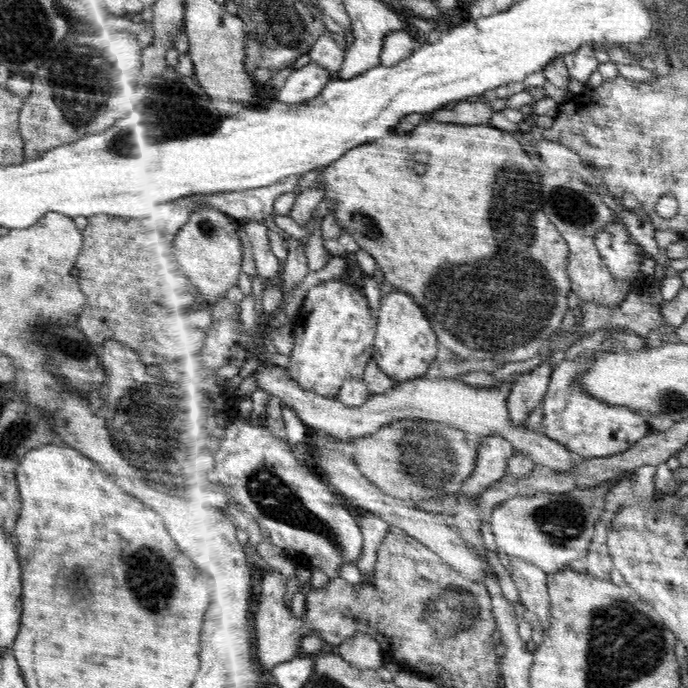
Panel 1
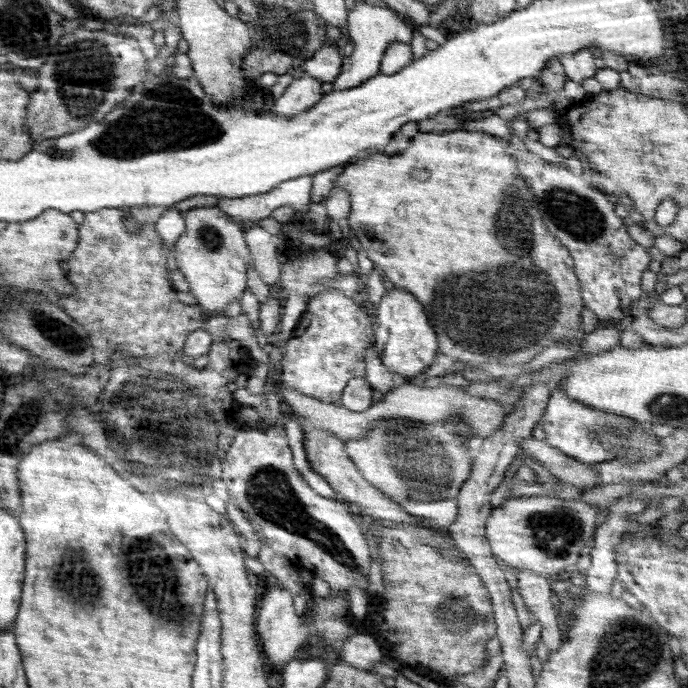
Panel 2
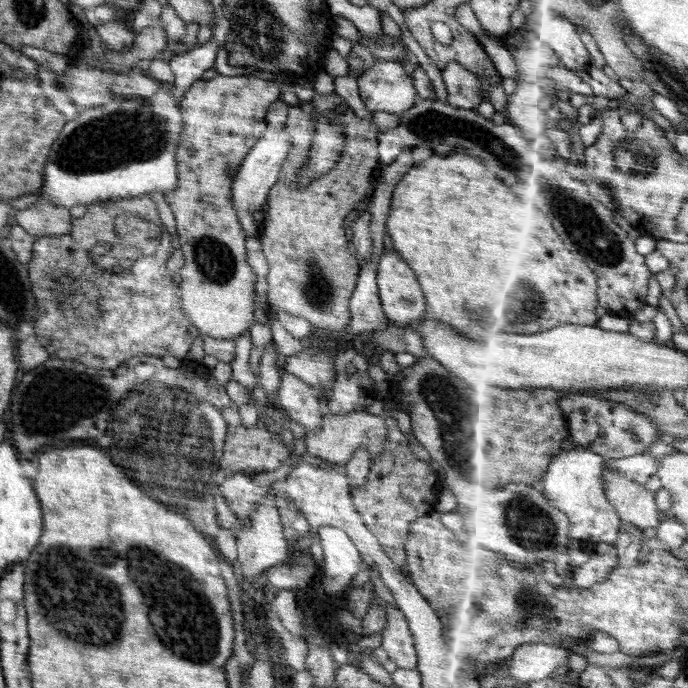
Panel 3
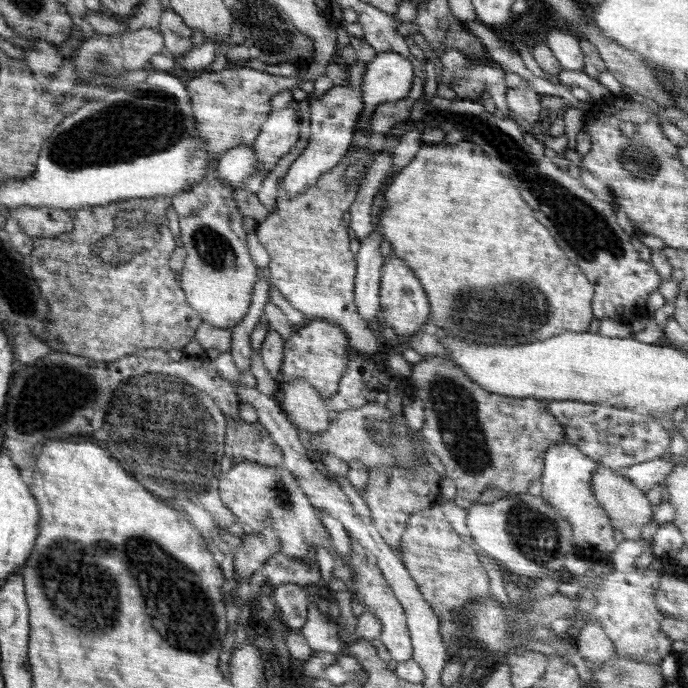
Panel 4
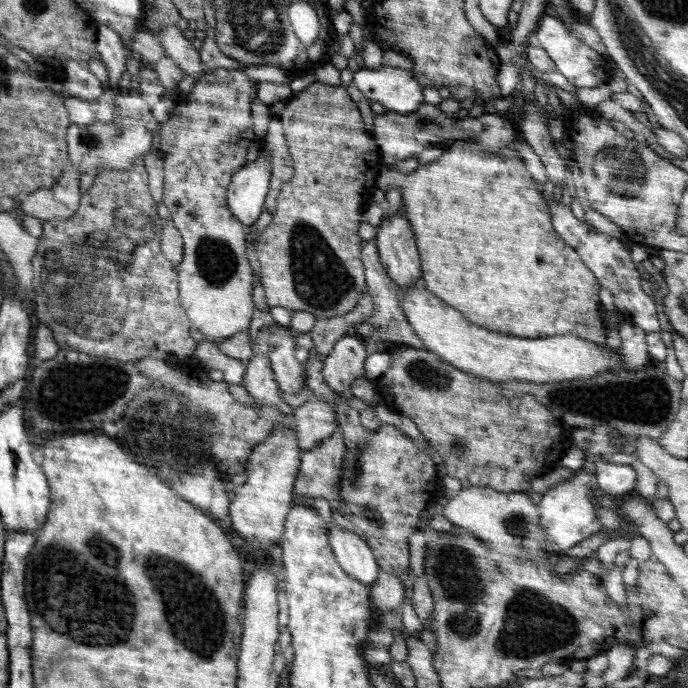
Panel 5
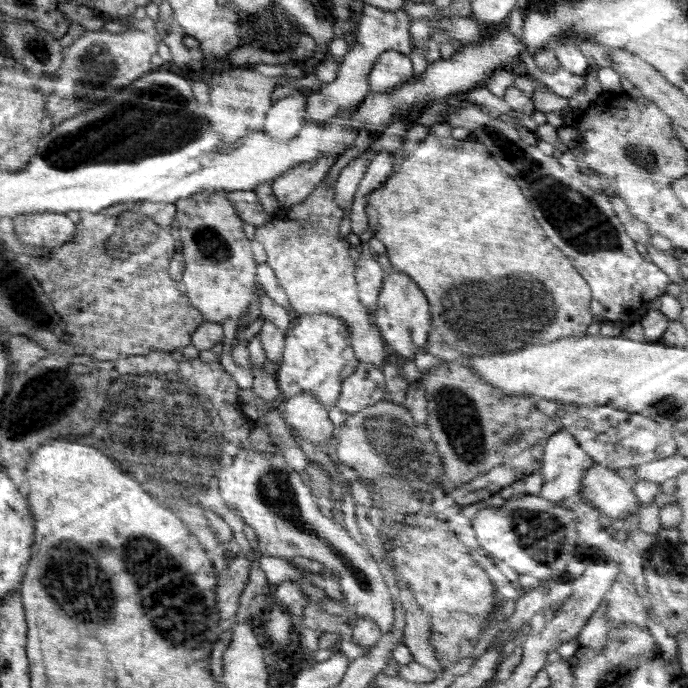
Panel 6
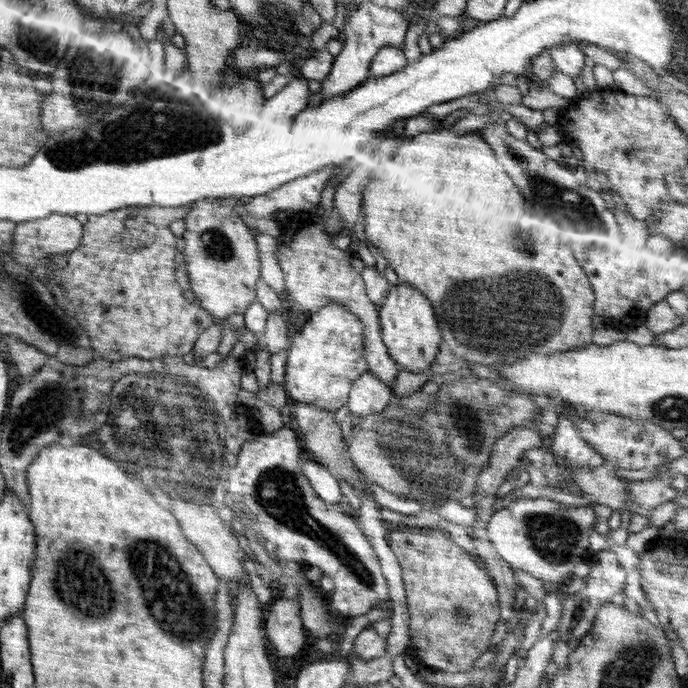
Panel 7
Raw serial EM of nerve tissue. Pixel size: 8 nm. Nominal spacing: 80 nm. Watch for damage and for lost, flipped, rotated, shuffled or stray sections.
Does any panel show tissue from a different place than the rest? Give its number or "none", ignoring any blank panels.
none

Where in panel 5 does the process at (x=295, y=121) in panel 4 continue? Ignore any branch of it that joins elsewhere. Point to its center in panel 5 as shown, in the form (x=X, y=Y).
(x=248, y=190)

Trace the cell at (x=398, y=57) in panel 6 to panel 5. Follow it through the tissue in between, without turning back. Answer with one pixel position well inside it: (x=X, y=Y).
(x=397, y=89)

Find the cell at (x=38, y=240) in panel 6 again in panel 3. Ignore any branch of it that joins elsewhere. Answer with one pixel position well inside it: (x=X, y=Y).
(x=46, y=219)

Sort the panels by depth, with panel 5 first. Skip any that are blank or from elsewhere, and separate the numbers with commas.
5, 3, 4, 6, 7, 2, 1

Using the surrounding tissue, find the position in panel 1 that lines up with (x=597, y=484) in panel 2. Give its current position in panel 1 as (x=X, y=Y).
(x=595, y=478)

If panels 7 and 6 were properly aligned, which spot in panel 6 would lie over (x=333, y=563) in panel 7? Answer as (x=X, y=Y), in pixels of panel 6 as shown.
(x=327, y=561)

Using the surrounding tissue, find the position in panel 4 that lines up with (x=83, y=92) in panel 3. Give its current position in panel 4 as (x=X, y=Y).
(x=84, y=85)

